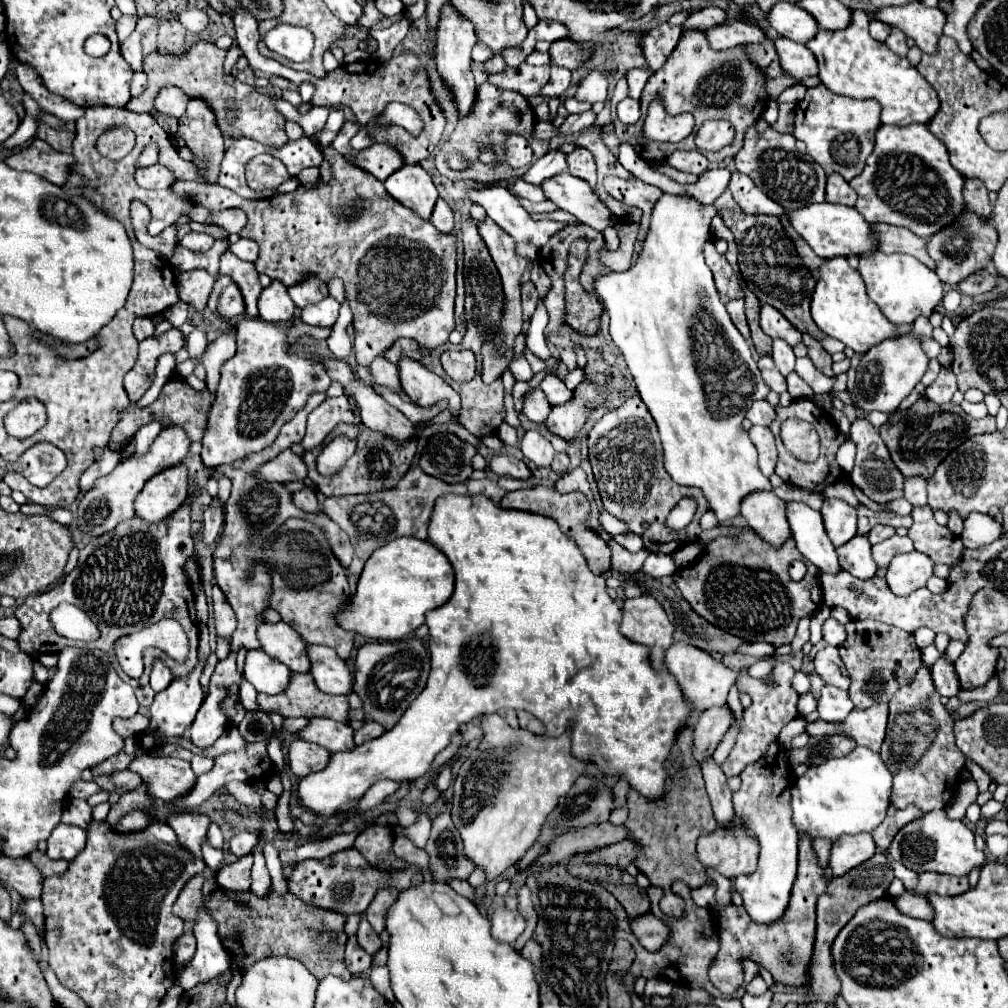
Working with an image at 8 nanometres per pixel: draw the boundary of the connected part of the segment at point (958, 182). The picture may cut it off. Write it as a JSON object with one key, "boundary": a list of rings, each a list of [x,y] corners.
{"boundary":[[[882,124],[876,132],[876,148],[866,160],[864,172],[856,176],[850,186],[858,194],[854,208],[870,224],[884,222],[904,226],[926,240],[956,222],[966,208],[962,196],[964,178],[952,168],[946,146],[922,124],[910,124],[908,128]]]}

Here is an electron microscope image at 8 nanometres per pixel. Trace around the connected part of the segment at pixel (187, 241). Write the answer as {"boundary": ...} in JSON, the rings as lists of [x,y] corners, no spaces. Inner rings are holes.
{"boundary":[[[191,231],[190,234],[186,234],[186,236],[180,240],[180,244],[182,244],[184,248],[194,250],[194,252],[206,252],[208,248],[212,248],[214,238],[208,236],[208,234],[204,234],[204,232]]]}

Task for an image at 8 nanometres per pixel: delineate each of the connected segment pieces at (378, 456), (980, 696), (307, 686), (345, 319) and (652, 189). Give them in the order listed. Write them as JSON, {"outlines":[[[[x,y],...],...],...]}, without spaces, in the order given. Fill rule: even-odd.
{"outlines":[[[[344,424],[338,430],[344,436],[358,438],[358,448],[356,448],[354,456],[344,462],[344,468],[340,468],[338,474],[334,474],[334,476],[320,476],[316,470],[316,454],[312,454],[312,452],[304,454],[304,460],[306,460],[308,470],[310,470],[308,478],[312,478],[318,484],[318,490],[324,496],[348,496],[348,494],[368,494],[368,492],[396,488],[396,484],[408,472],[408,468],[414,460],[418,438],[412,444],[404,444],[404,448],[400,448],[398,444],[392,444],[392,440],[388,440],[386,436],[380,436],[378,432],[372,432],[366,426],[352,428],[352,426]]],[[[995,674],[985,685],[976,689],[960,690],[958,696],[960,696],[965,703],[971,701],[989,702],[998,696],[999,689],[999,679]]],[[[292,674],[288,692],[268,696],[258,694],[258,704],[266,712],[278,712],[284,718],[330,718],[336,722],[348,722],[348,698],[332,696],[316,688],[310,674]]],[[[344,302],[340,308],[340,318],[337,319],[328,340],[326,340],[332,356],[338,360],[347,359],[353,352],[353,340],[346,332],[350,322],[352,322],[352,312],[350,312],[348,304]]],[[[606,178],[604,180],[604,188],[610,196],[614,196],[616,200],[624,202],[624,204],[630,204],[630,206],[638,206],[642,210],[642,220],[640,220],[640,232],[638,232],[638,238],[636,238],[636,254],[642,252],[642,244],[644,244],[644,238],[648,234],[648,228],[650,228],[650,214],[652,214],[652,208],[654,204],[658,202],[658,198],[664,194],[660,188],[656,186],[650,186],[650,184],[644,184],[640,182],[638,178],[630,178],[630,180],[624,180],[624,178]]]]}

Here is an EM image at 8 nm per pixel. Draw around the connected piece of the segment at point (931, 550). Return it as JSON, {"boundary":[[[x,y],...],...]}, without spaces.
{"boundary":[[[930,506],[914,508],[912,512],[914,524],[908,532],[908,536],[914,542],[914,548],[928,554],[936,564],[952,566],[958,560],[962,560],[962,540],[954,534],[950,534],[948,528],[940,526],[934,520],[934,512]]]}

